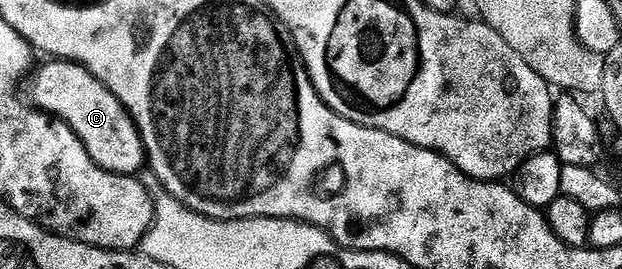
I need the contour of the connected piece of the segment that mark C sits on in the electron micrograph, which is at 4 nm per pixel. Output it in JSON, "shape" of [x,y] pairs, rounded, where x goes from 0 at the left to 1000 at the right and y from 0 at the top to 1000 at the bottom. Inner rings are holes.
{"shape":[[[76,227],[66,249],[53,279],[56,312],[50,323],[48,379],[61,409],[113,465],[162,628],[199,658],[222,654],[233,621],[230,513],[191,364],[129,234]]]}

